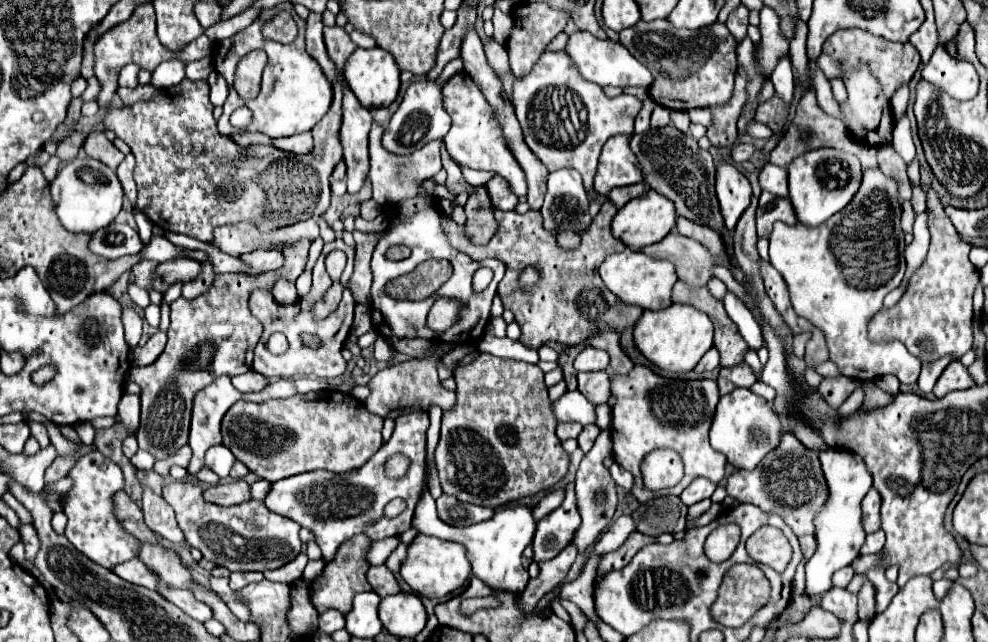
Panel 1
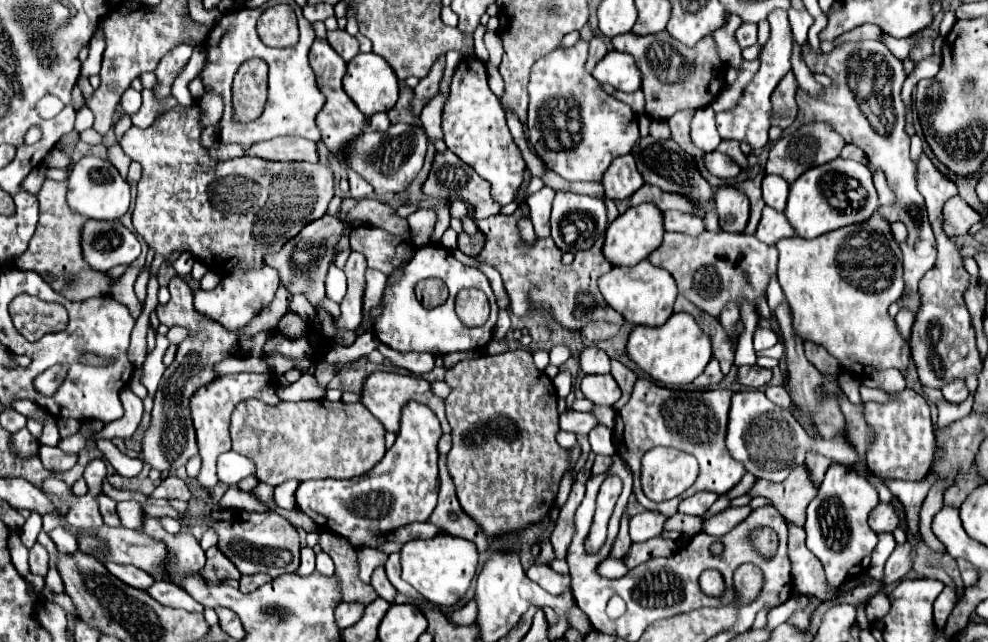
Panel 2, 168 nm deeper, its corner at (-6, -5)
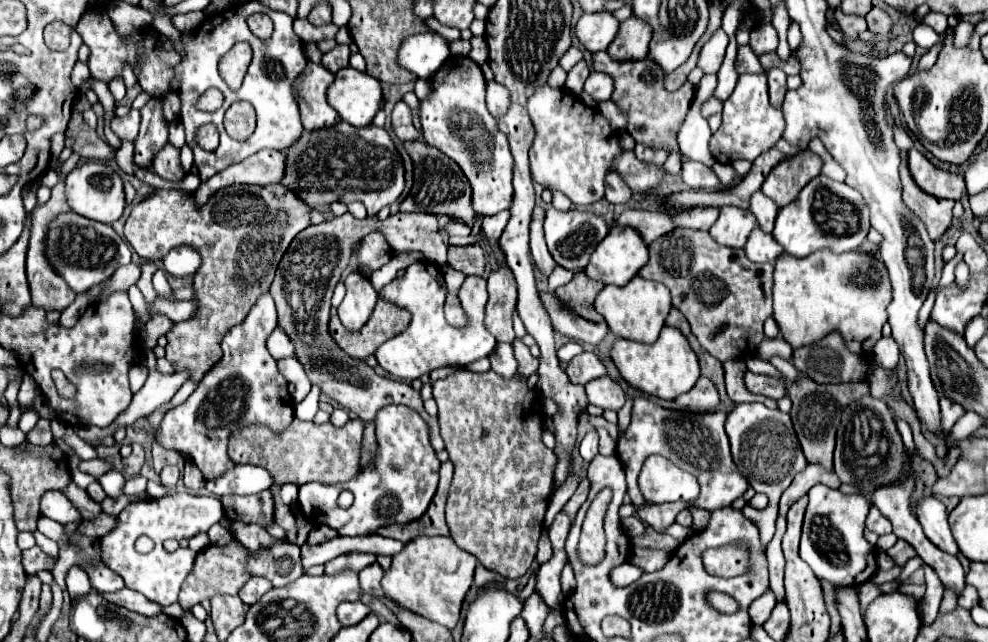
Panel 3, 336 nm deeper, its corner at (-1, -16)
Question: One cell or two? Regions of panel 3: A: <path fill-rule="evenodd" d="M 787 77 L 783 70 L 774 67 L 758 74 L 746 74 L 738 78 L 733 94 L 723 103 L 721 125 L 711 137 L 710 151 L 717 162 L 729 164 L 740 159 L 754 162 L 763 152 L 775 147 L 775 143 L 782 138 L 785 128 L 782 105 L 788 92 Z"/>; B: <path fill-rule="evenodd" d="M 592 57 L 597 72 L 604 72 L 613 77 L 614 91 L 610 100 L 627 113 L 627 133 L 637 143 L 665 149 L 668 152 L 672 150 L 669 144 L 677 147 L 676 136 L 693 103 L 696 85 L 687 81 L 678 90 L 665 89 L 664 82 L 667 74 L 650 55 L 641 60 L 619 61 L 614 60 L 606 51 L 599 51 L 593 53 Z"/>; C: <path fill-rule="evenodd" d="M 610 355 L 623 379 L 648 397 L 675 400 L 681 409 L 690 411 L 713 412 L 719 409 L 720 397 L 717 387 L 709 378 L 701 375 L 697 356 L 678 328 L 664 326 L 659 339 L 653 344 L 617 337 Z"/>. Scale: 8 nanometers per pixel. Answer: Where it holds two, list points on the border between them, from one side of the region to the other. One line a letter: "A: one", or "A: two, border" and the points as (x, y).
A: two, border (766, 71), (769, 102), (781, 111)
B: one
C: two, border (702, 375), (690, 389), (682, 393), (676, 400)

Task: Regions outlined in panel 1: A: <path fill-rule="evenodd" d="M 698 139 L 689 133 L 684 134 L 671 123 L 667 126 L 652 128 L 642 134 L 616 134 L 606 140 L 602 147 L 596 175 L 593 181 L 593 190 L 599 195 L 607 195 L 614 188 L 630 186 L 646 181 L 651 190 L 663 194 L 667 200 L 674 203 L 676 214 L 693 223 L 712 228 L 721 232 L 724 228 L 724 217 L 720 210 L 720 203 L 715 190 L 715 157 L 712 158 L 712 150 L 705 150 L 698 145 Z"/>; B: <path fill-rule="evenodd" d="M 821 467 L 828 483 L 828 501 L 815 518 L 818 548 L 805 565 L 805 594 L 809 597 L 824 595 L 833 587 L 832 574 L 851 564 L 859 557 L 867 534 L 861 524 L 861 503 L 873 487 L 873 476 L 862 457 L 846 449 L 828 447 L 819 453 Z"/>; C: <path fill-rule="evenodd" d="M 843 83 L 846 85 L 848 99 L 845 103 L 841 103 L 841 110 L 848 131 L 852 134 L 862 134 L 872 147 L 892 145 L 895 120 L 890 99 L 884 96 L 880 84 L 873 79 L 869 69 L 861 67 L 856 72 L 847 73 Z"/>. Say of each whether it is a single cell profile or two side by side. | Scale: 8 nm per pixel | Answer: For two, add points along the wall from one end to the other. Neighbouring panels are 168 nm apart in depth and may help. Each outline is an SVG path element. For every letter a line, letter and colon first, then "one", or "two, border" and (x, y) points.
A: two, border (631, 135), (629, 147), (639, 163), (644, 180)
B: one
C: one

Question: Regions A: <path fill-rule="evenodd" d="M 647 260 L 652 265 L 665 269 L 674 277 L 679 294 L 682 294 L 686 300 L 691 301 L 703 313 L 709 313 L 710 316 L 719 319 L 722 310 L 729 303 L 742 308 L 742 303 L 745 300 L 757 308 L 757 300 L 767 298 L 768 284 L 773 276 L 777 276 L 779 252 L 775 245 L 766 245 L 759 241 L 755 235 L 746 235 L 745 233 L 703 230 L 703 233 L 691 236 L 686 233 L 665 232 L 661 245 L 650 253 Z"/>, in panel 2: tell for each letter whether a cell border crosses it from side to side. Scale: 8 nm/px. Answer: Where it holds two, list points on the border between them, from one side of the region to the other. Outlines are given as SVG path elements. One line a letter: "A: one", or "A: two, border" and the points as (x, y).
A: one

